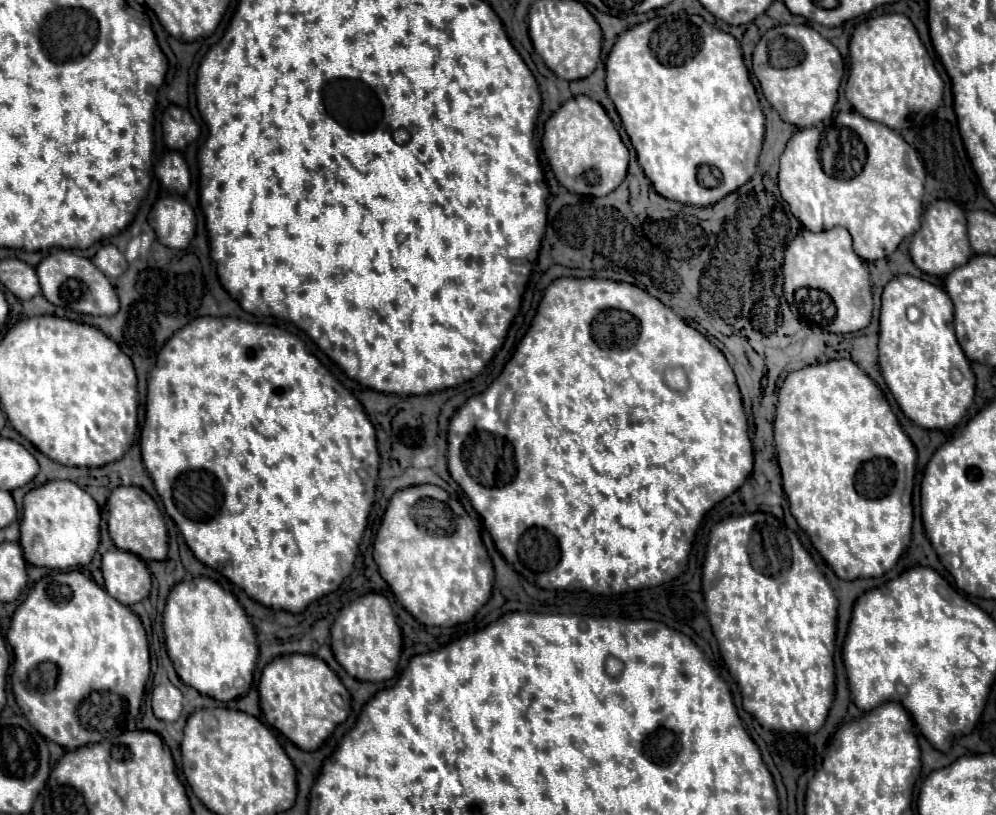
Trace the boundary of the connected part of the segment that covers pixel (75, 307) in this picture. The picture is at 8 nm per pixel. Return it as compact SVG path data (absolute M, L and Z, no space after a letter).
M56 250L36 266L36 274L40 278L44 298L54 306L62 306L72 312L90 316L114 316L114 312L118 312L120 308L118 294L114 292L112 282L102 276L102 272L98 272L98 268L88 258L76 256L68 250Z

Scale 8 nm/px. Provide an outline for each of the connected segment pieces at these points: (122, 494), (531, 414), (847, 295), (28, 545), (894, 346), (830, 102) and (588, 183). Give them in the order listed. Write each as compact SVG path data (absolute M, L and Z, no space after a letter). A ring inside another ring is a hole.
M118 486L108 498L108 534L118 550L134 552L142 560L166 560L166 524L156 502L138 486Z
M558 278L544 290L538 314L502 374L484 394L472 396L452 416L448 442L450 476L466 492L474 510L482 516L486 530L492 534L498 552L516 572L538 588L586 588L590 594L594 592L606 596L652 588L670 582L684 572L696 536L696 526L700 526L704 514L714 504L736 492L750 478L754 464L740 390L724 354L648 292L632 284L600 278Z
M836 226L820 234L802 230L786 248L782 274L784 274L784 296L788 302L794 300L794 292L798 288L824 290L832 298L836 306L836 316L828 324L828 332L848 334L858 332L870 324L874 310L870 272L866 262L852 250L852 238L846 228Z
M54 480L30 490L24 496L24 514L20 522L20 544L26 562L32 566L66 570L72 566L86 566L94 558L100 542L100 510L94 498L70 480Z
M898 276L894 280L890 280L884 288L882 294L882 308L880 308L880 342L878 342L878 350L880 350L880 370L882 376L886 380L888 390L892 392L892 396L896 398L898 406L902 408L902 412L906 414L906 418L910 418L916 426L924 428L924 430L950 430L954 428L966 414L968 406L974 400L974 374L970 368L968 358L964 356L962 348L958 346L958 340L954 336L954 306L950 296L920 278L914 276ZM910 306L916 306L922 316L918 322L910 322L906 318L906 310Z
M774 26L754 48L752 70L760 88L780 118L796 128L810 128L832 116L838 88L844 76L844 62L836 46L810 26Z
M574 96L544 124L542 150L556 180L580 196L606 196L618 188L628 170L628 150L604 108L588 96Z

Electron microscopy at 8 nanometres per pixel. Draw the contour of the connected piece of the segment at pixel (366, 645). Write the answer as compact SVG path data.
M364 594L346 608L342 608L332 624L330 636L332 652L338 664L352 678L364 682L384 682L396 674L396 664L400 660L402 648L402 632L396 624L390 602L382 594Z

